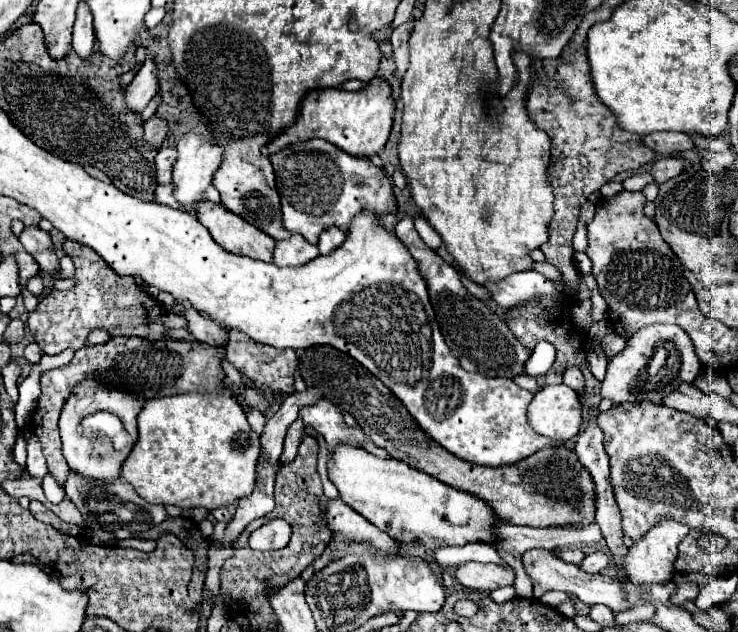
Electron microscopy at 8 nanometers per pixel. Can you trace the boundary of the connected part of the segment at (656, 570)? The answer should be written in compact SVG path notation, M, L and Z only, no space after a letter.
M660 518L640 540L634 542L634 546L628 548L628 554L624 556L622 570L624 574L636 582L636 584L650 584L650 582L668 582L674 574L674 560L678 556L678 542L690 532L690 528L682 522L676 522L674 518Z

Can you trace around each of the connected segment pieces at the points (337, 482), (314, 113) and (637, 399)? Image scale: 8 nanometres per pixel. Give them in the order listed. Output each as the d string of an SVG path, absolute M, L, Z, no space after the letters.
M338 446L328 462L328 476L348 506L396 542L420 542L428 550L436 546L464 546L468 542L498 542L496 530L500 520L488 502L448 486L396 458L382 460L364 448Z
M378 78L370 82L370 88L360 92L346 92L340 88L312 90L302 100L296 124L284 130L274 142L264 146L262 152L266 156L272 156L274 152L280 152L288 144L300 144L312 138L322 138L332 142L336 148L344 150L346 154L358 158L370 158L382 154L386 140L390 136L392 116L394 116L394 100L390 96L390 86Z
M652 324L640 328L626 342L626 348L616 358L610 358L600 394L602 398L612 400L614 404L664 404L664 398L680 384L694 382L694 378L700 374L700 366L702 364L694 354L694 344L680 326Z

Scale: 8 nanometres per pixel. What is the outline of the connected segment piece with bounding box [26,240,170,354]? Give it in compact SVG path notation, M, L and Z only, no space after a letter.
M66 240L64 242L64 252L72 258L74 266L76 266L76 286L70 288L70 290L54 290L50 292L44 300L38 302L36 310L32 310L28 314L28 330L32 334L32 338L36 340L36 344L42 346L42 350L46 354L60 354L68 348L72 350L78 350L82 346L88 344L88 334L92 330L106 330L110 336L138 336L138 338L144 338L144 340L166 340L170 336L166 336L166 326L162 322L162 306L150 298L142 288L138 288L134 284L134 278L120 278L116 276L110 266L88 246L84 244L78 244L78 242L72 242L72 240Z

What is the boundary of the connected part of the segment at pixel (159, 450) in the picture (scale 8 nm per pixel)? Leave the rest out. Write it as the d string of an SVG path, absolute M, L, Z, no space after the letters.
M178 394L148 400L138 414L138 442L122 466L122 478L152 504L174 504L180 508L216 510L252 494L256 486L256 464L260 458L260 436L250 428L242 406L230 394Z

